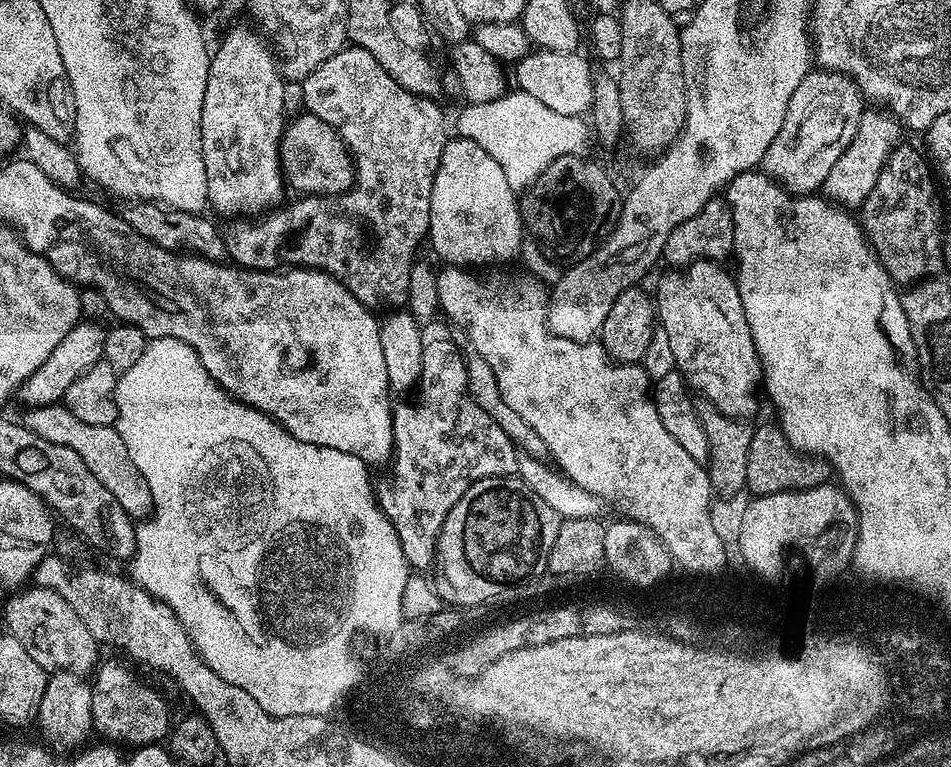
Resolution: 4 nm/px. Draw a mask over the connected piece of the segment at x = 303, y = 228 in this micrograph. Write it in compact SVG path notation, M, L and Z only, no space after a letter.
M346 46L338 54L334 54L334 58L326 58L326 62L322 62L322 66L318 66L318 70L314 70L305 80L302 81L304 90L303 107L314 113L322 122L330 125L334 131L339 132L344 140L344 145L348 147L348 151L352 153L352 162L356 165L356 178L354 187L343 197L344 204L352 212L357 212L362 219L368 220L368 224L372 227L372 232L376 235L376 245L369 252L364 252L364 248L360 245L360 232L356 229L356 224L352 220L347 220L338 209L335 208L331 199L323 196L313 196L311 194L301 195L300 200L296 200L293 204L285 203L283 206L277 206L261 215L259 218L232 218L227 221L228 224L222 228L224 237L224 245L228 251L228 260L233 265L239 266L245 270L255 270L257 272L274 272L281 267L291 266L293 268L313 268L315 272L325 272L328 276L332 276L342 286L346 286L346 290L350 290L350 294L354 294L354 298L358 298L358 302L362 302L365 308L375 309L375 304L392 304L388 306L404 306L408 303L408 275L414 263L414 255L412 251L423 241L428 234L430 226L430 198L434 194L434 182L438 174L438 166L442 162L442 150L448 143L449 133L444 133L444 112L435 103L435 99L427 96L415 96L410 90L406 90L398 82L394 82L394 78L390 78L390 74L386 74L386 70L382 70L382 66L378 62L378 58L374 58L374 54L370 54L364 48L355 46Z

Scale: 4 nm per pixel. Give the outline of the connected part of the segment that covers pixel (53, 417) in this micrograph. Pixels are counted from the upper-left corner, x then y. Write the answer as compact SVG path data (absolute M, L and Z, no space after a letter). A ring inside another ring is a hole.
M64 403L47 404L37 408L28 408L22 417L26 430L38 434L38 438L46 438L46 442L54 442L54 446L66 446L86 462L90 474L114 494L118 506L133 518L144 518L153 511L150 486L146 486L146 478L134 466L126 446L122 442L120 432L111 424L106 426L90 426L90 422L82 422L82 418L74 418Z

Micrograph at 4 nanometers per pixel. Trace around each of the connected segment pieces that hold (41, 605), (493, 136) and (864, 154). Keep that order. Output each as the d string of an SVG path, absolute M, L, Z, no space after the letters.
M28 586L7 597L4 622L10 633L25 648L30 657L49 674L60 671L89 675L99 663L100 645L90 633L86 622L75 613L70 602L57 591Z
M512 90L496 101L464 106L456 120L455 135L478 142L478 146L502 166L506 182L510 182L513 190L520 194L558 158L584 156L590 128L579 116L558 114L530 94Z
M869 107L858 122L858 130L854 130L854 138L850 138L850 146L834 162L834 170L826 174L822 185L822 192L833 204L839 204L845 210L859 209L860 205L870 198L870 190L874 190L874 182L886 166L890 154L902 143L902 125L891 112L879 107Z

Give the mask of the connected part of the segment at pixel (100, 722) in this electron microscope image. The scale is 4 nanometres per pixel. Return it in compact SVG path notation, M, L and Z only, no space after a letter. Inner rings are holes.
M104 660L95 669L90 683L92 726L101 739L114 744L126 742L131 747L147 747L163 741L169 735L172 719L163 694L151 688L146 681L139 680L122 661Z

